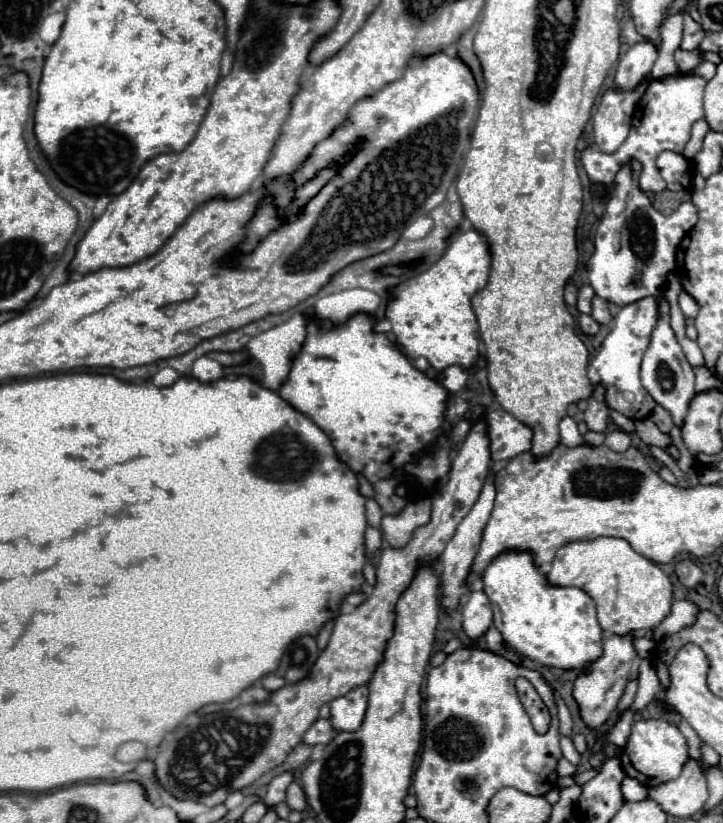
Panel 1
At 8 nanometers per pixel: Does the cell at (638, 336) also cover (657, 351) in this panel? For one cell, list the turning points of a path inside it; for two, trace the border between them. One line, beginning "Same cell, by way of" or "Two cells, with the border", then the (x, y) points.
Two cells, with the border (647, 393), (640, 380), (640, 366), (659, 316), (656, 297)

